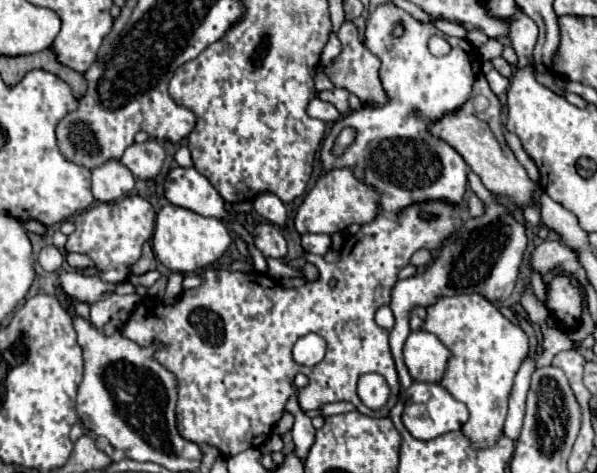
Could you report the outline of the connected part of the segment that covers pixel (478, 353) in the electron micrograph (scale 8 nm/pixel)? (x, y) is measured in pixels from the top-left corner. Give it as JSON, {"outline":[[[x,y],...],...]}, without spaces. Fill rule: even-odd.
{"outline":[[[480,294],[440,298],[428,308],[422,328],[436,334],[438,340],[452,352],[440,384],[470,410],[470,420],[462,426],[464,436],[476,448],[492,446],[502,436],[512,382],[520,364],[528,356],[528,336]]]}

